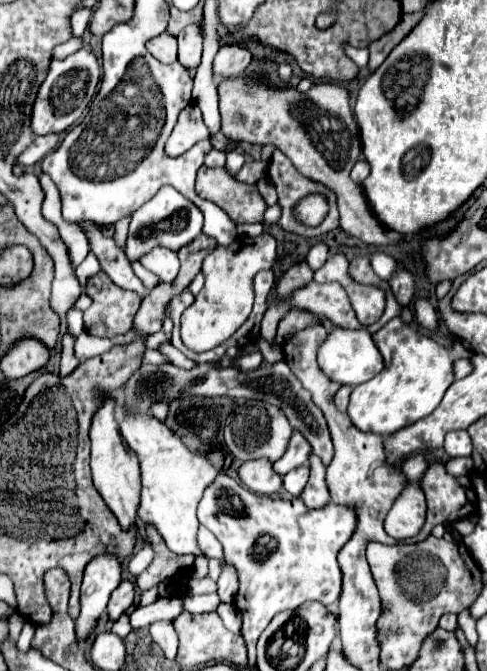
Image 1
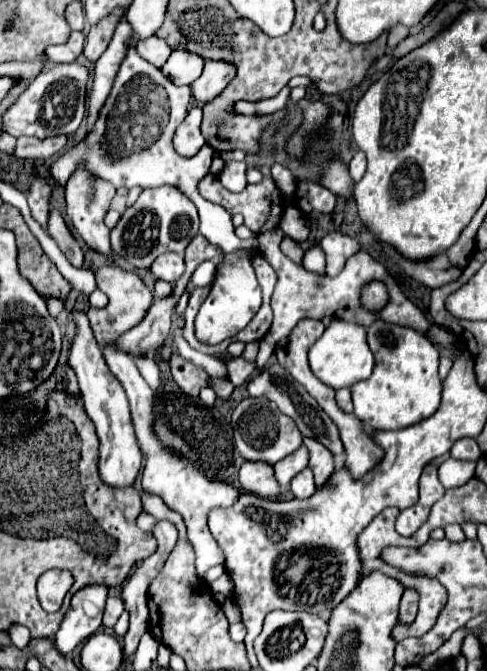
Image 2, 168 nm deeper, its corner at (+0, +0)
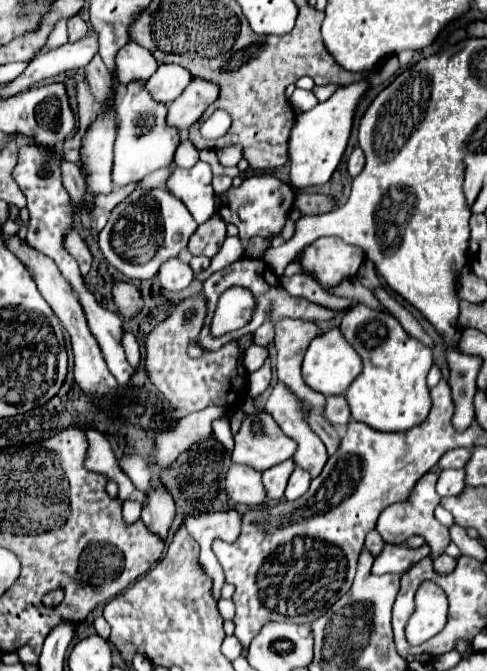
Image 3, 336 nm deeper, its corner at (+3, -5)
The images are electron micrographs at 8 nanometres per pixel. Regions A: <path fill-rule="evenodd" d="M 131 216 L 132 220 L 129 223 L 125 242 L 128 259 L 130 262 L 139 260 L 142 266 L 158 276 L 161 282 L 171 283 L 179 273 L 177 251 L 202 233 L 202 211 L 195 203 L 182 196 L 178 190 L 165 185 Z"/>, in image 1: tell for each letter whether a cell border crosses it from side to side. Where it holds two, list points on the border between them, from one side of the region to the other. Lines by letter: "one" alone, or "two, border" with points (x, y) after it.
A: two, border (176, 252), (165, 246), (158, 245), (148, 250), (139, 259)

